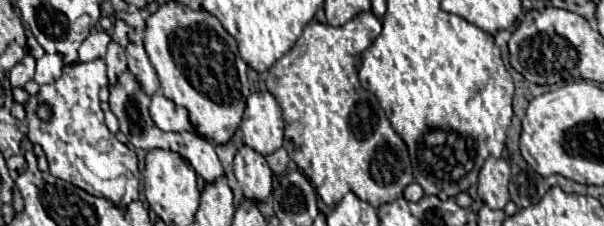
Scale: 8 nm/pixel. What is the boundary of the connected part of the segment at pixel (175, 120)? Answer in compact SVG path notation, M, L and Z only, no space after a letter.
M160 91L152 97L150 113L152 113L154 123L162 131L178 131L178 133L180 131L194 131L188 111L176 103L172 103L170 99L166 99Z

